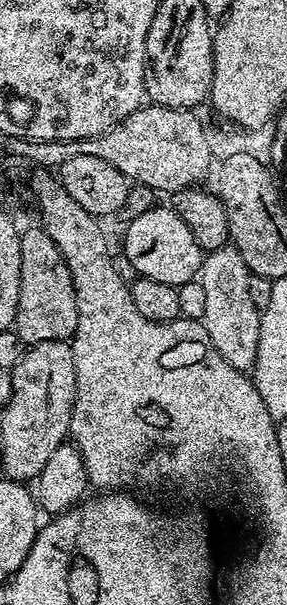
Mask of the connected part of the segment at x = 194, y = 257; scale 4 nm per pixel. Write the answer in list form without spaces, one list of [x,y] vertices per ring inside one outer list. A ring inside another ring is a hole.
[[[156,207],[143,215],[128,220],[123,233],[121,253],[129,257],[138,276],[157,279],[157,283],[181,286],[186,281],[194,281],[200,276],[205,251],[193,239],[193,231],[185,227],[185,219],[170,207]]]

